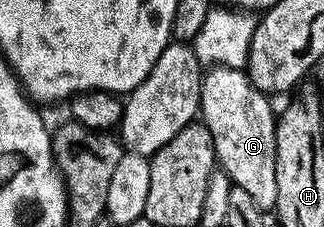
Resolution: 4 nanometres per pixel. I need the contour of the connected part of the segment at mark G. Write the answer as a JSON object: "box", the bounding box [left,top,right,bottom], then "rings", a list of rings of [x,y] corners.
{"box":[200,65,276,211],"rings":[[[214,65],[203,72],[200,120],[212,135],[217,164],[230,177],[230,184],[248,191],[252,203],[264,211],[273,210],[276,203],[276,109],[270,106],[270,101],[271,98],[260,92],[241,69]]]}

